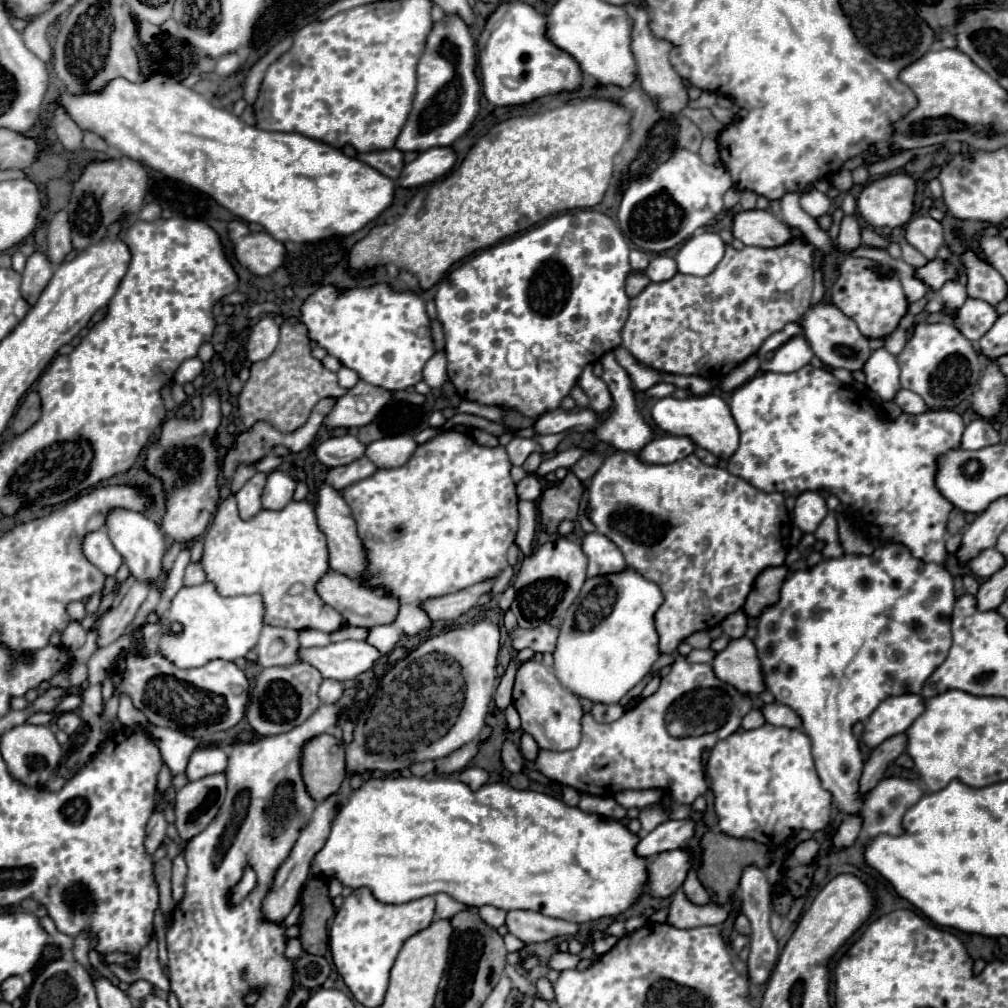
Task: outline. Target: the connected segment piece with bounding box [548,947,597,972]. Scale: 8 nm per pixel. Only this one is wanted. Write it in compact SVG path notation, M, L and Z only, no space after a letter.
M583 949L579 955L569 955L569 953L555 953L553 957L550 958L548 966L552 970L557 970L559 972L565 969L574 969L578 963L583 959L583 957L593 957L597 959L597 955L593 953L593 949Z

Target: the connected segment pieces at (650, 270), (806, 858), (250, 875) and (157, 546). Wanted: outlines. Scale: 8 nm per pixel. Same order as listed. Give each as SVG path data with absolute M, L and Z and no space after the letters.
M657 255L651 259L649 267L645 269L647 277L653 281L653 283L659 283L659 281L665 281L665 279L671 279L675 273L677 273L677 263L673 257L667 257L667 255Z
M809 839L809 841L799 843L799 845L793 849L793 859L795 859L799 865L811 865L811 863L817 859L819 851L821 851L819 841Z
M245 869L245 875L243 879L237 883L237 887L233 889L233 895L231 895L231 903L239 903L241 899L245 899L245 895L255 887L255 873L251 869Z
M117 509L109 513L109 519L105 523L105 529L109 533L109 539L113 541L115 549L123 555L125 565L129 567L131 575L137 581L147 581L147 583L155 583L161 577L163 571L163 555L167 551L167 543L159 531L159 527L149 521L143 513L137 511L129 511L129 509Z

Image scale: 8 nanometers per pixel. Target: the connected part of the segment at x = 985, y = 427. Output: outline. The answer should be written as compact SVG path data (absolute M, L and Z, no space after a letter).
M975 419L965 427L961 447L963 449L983 449L995 443L999 443L999 431L993 427L993 423L985 419Z

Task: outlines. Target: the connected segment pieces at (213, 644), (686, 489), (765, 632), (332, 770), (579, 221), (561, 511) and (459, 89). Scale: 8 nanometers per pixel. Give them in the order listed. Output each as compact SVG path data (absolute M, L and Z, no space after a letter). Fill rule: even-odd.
M211 581L193 587L181 587L175 599L171 601L167 621L183 623L183 633L181 635L161 633L157 639L157 649L181 669L201 667L217 657L235 661L239 657L245 657L257 645L261 629L265 625L263 615L265 605L259 593L221 597Z
M619 451L615 455L611 455L591 479L591 485L589 485L589 519L597 527L597 533L605 535L607 539L611 539L619 547L619 551L623 553L629 569L635 569L645 579L649 579L649 581L659 585L659 589L663 593L663 603L661 603L661 607L655 613L655 629L657 629L657 635L659 635L659 653L661 655L663 653L665 655L675 653L677 645L683 639L687 639L689 635L693 635L697 631L709 631L713 627L717 627L727 615L739 611L743 607L743 603L745 603L745 599L747 599L757 575L761 571L765 571L767 567L785 565L785 557L787 557L787 551L791 547L791 541L789 541L789 537L791 537L791 521L789 521L789 515L787 515L785 501L783 501L781 493L763 493L757 487L753 487L747 481L743 481L741 477L735 477L735 475L731 475L729 471L725 471L721 467L709 467L709 465L701 463L695 455L689 455L689 457L681 459L681 461L671 463L671 465L647 465L635 453L627 453L625 455L623 451Z
M885 545L885 547L877 547L875 553L871 557L865 555L843 555L841 559L825 559L819 565L815 565L809 571L795 571L789 579L785 579L783 587L781 587L781 599L777 605L767 607L763 611L763 615L759 617L759 635L755 639L757 651L759 651L759 659L763 665L763 673L765 673L765 685L767 689L775 695L775 699L787 707L791 707L801 719L803 719L803 731L811 737L811 753L813 753L813 761L815 761L815 769L817 775L821 779L821 785L833 793L835 799L835 807L839 809L839 813L843 813L845 817L851 815L859 815L863 819L861 829L875 839L877 835L885 833L885 835L901 835L903 833L903 815L909 807L913 807L921 797L923 797L923 789L909 781L909 779L901 779L901 777L885 777L881 779L875 789L871 789L869 793L861 793L859 791L859 779L861 779L861 771L863 771L863 755L859 749L859 741L853 737L851 727L857 721L869 719L869 715L877 709L877 705L881 701L885 701L887 697L893 695L903 695L903 693L919 693L923 683L927 681L927 677L945 661L945 655L949 653L949 643L951 643L951 635L949 635L949 619L953 613L953 605L955 605L955 595L953 595L953 577L947 573L947 569L943 565L935 565L935 563L923 563L919 559L915 559L907 547L903 545Z
M321 733L305 741L301 753L301 777L307 793L317 801L333 795L345 779L345 747L333 735Z
M579 209L573 213L561 213L557 217L549 217L545 223L539 223L533 229L529 229L521 235L515 235L513 239L505 239L505 241L485 249L485 251L479 251L469 261L465 261L457 269L449 271L447 277L439 283L439 289L435 295L435 305L437 305L437 319L441 321L443 331L445 331L447 373L449 373L449 381L453 383L455 391L469 401L477 401L483 405L511 407L511 409L515 409L527 417L539 417L547 411L557 409L561 405L561 399L567 397L569 391L575 387L585 365L599 361L605 353L609 353L621 345L621 329L623 329L627 315L629 315L629 297L625 295L625 279L631 273L629 263L631 249L629 249L630 245L627 241L626 237L621 235L621 231L613 219L609 219L607 215L593 211L593 209ZM513 341L521 341L527 347L527 365L521 369L511 369L507 365L507 345ZM533 347L539 347L537 357L531 353Z
M571 469L563 481L543 491L539 499L539 513L541 513L541 525L547 533L557 533L557 527L563 519L575 521L581 491L583 483Z
M445 15L441 23L435 23L427 47L417 65L417 95L409 119L397 137L397 149L401 151L425 151L429 147L447 147L459 139L475 121L479 113L481 87L477 81L477 57L475 41L467 25L455 17Z

